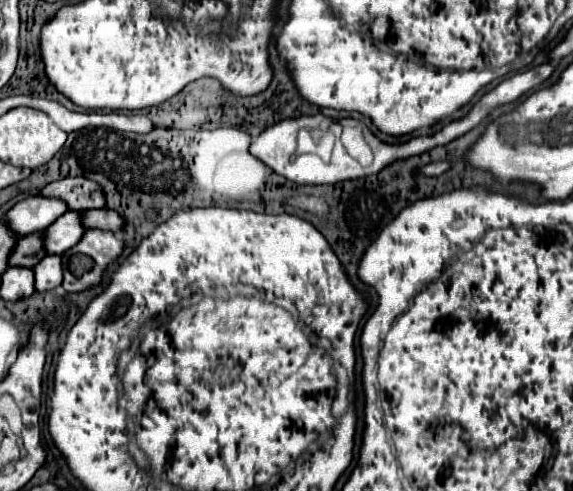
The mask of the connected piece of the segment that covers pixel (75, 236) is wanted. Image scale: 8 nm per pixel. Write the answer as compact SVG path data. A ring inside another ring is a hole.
M66 211L56 223L46 227L44 235L44 249L48 255L62 255L66 249L76 245L80 237L84 235L84 227L80 223L80 213L76 211Z

